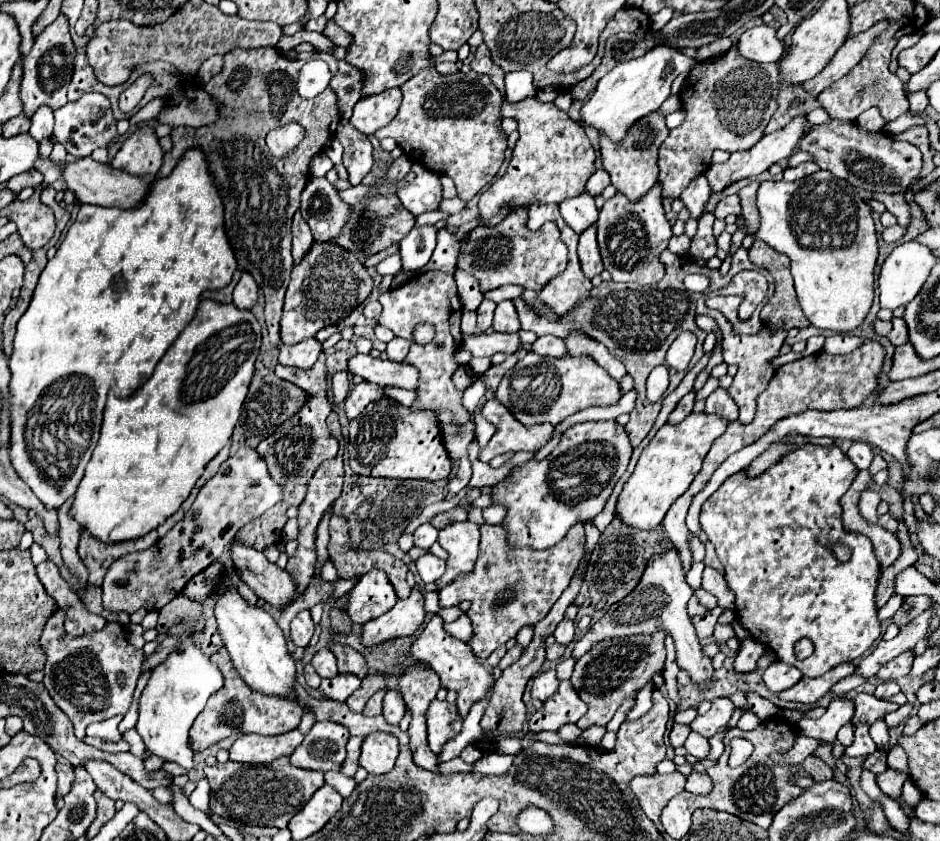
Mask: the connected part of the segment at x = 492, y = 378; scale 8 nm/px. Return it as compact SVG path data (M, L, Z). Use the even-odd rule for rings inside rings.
M508 356L502 364L490 366L490 368L486 370L486 374L482 376L484 382L486 382L486 388L490 388L492 392L496 392L496 388L498 388L498 384L500 384L502 376L504 376L504 374L514 366L514 364L516 364L516 358L514 358L514 356Z

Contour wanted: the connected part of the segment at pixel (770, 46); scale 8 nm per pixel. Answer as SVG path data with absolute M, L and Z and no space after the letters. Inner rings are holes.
M762 24L746 30L738 42L740 54L754 62L778 62L784 54L784 42L778 40L776 28Z

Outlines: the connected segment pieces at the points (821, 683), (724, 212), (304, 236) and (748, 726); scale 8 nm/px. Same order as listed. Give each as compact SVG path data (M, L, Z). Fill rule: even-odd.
M840 664L832 668L832 672L826 672L820 678L802 678L796 686L784 690L778 694L780 700L786 702L802 702L802 704L816 704L838 680L850 676L854 672L852 664Z
M738 194L722 198L722 200L718 202L718 206L716 206L716 212L714 212L714 214L716 214L716 218L726 218L728 214L740 216L740 214L742 214L742 206L740 206L740 198L738 198Z
M300 212L294 214L294 222L292 222L292 256L294 256L294 262L298 264L302 260L302 256L312 248L310 244L314 244L312 240L312 234L310 234L310 228L306 224L306 220L302 218Z
M744 711L737 727L743 731L750 731L756 728L761 723L760 719L750 711Z

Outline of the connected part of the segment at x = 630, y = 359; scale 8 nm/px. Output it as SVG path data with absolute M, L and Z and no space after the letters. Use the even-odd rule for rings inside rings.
M668 250L662 252L660 260L666 266L666 276L660 280L660 284L654 284L648 290L640 290L636 284L618 284L614 280L602 282L600 286L592 288L590 300L580 302L580 306L576 304L566 316L562 316L558 320L548 320L544 316L538 316L530 304L526 304L522 298L514 298L514 306L518 310L522 330L536 332L538 336L552 334L558 338L566 338L570 332L582 332L588 338L602 342L608 348L608 352L626 366L626 372L634 378L634 390L638 394L634 410L630 412L630 422L626 424L626 432L630 436L632 446L638 446L646 438L646 434L650 432L650 428L654 426L654 422L658 418L662 400L658 400L654 404L650 404L646 400L646 378L652 372L652 368L656 368L658 364L664 364L664 356L666 356L666 350L670 348L670 344L682 332L690 330L698 338L696 356L692 358L692 366L704 356L702 344L704 344L706 332L700 330L694 322L694 306L696 306L696 298L700 294L692 294L692 292L684 290L682 280L686 274L708 276L708 272L712 272L712 270L700 268L692 262L692 258L682 258Z

